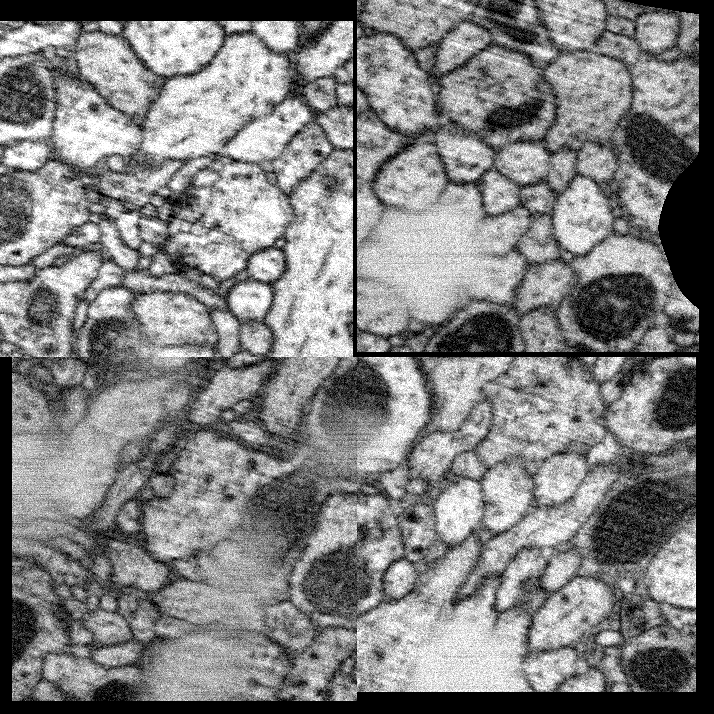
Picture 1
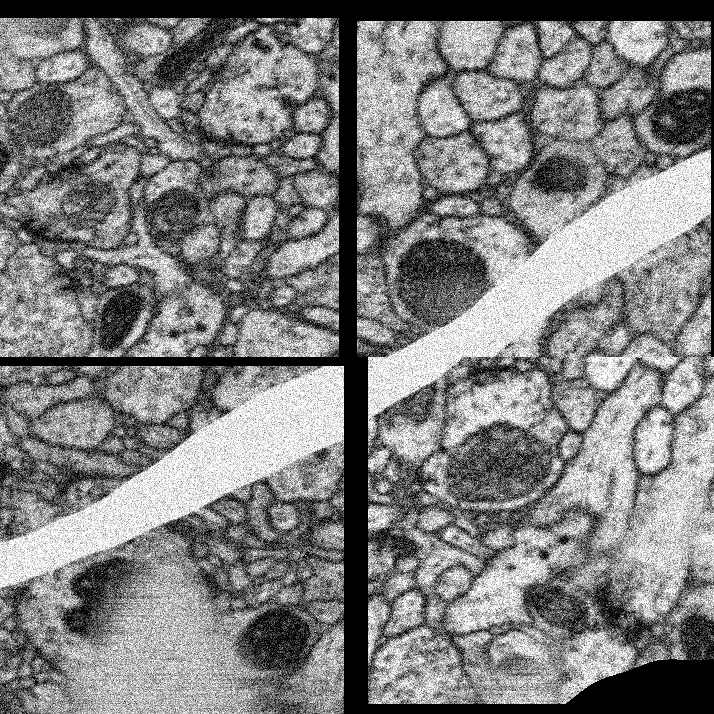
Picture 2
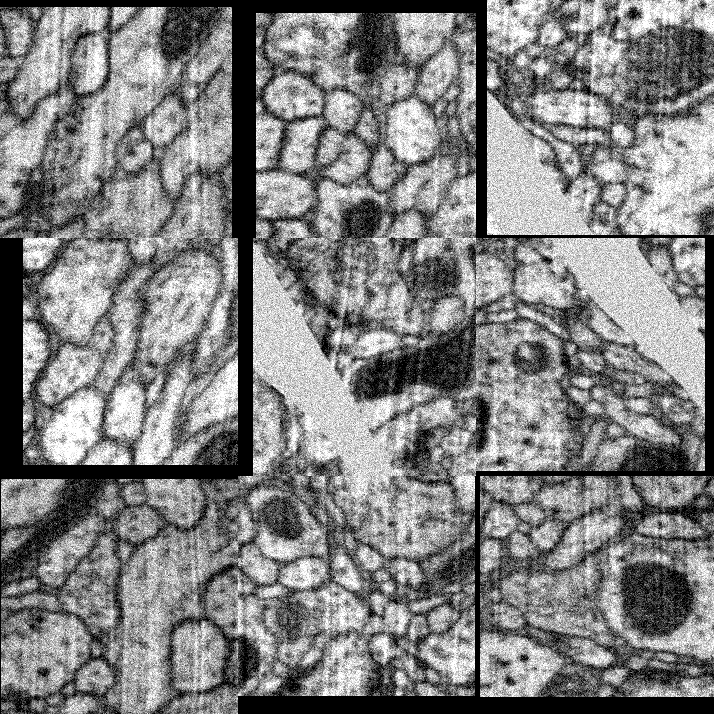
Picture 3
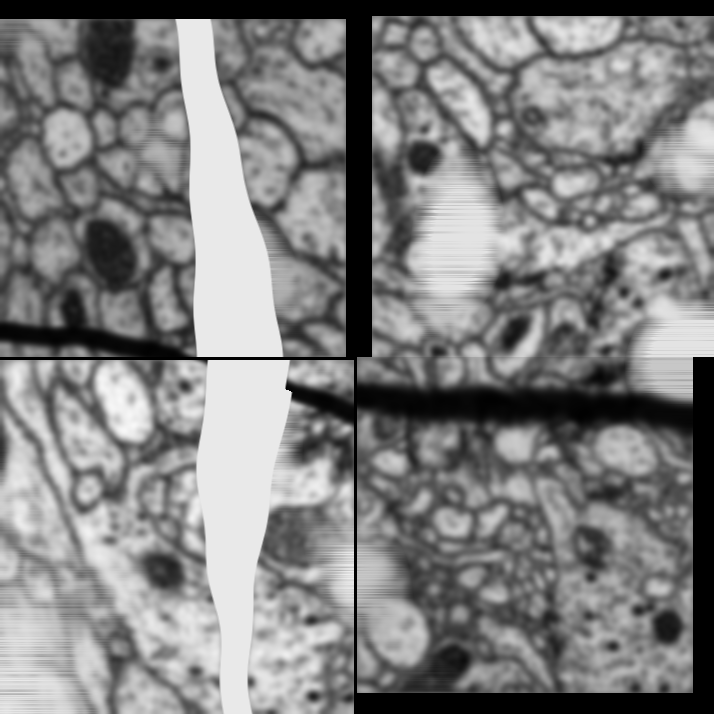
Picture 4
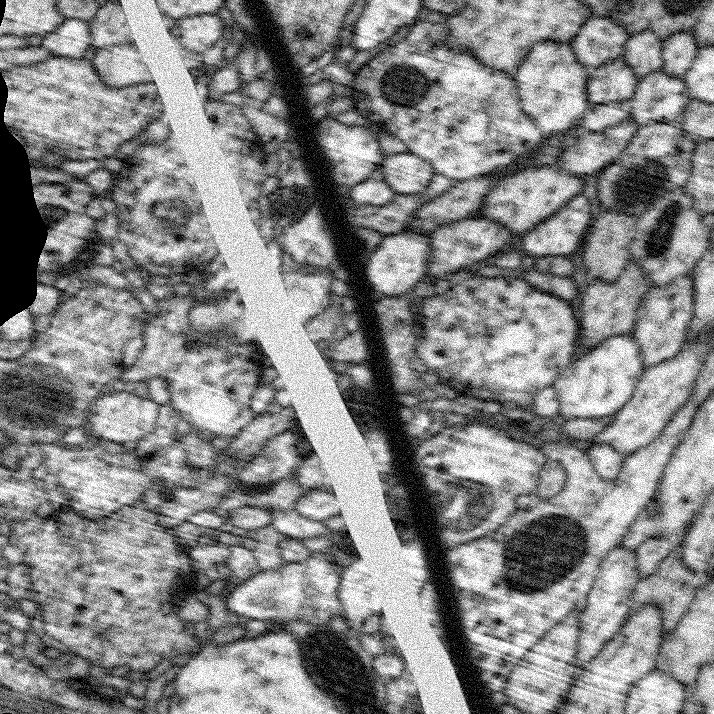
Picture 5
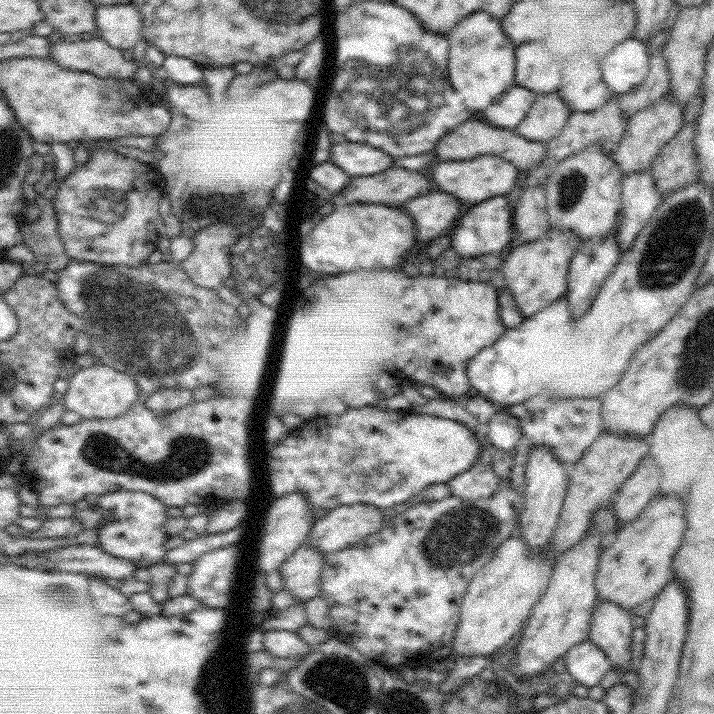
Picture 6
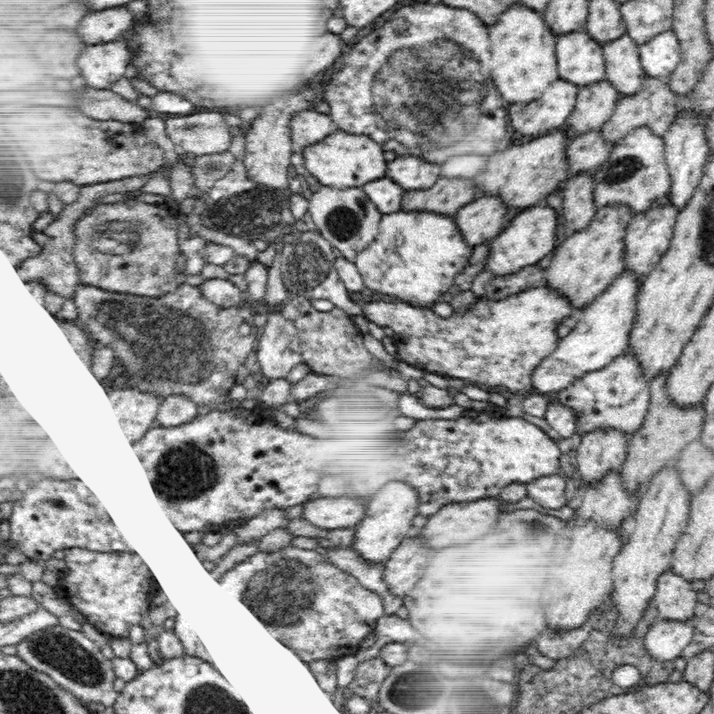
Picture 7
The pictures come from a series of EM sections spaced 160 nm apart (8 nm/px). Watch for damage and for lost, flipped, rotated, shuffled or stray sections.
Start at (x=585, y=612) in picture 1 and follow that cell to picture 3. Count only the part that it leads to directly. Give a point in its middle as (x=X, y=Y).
(x=223, y=40)

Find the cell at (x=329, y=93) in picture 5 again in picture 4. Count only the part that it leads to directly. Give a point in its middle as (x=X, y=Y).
(x=540, y=203)

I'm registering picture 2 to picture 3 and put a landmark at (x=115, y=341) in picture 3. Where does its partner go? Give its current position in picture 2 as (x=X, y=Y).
(x=628, y=284)

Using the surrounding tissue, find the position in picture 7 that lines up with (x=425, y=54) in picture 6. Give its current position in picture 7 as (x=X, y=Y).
(x=467, y=62)

